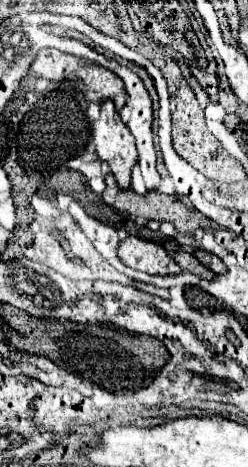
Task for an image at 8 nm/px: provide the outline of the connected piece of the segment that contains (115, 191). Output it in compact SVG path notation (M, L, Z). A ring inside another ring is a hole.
M112 173L106 175L106 189L102 193L102 199L124 217L168 221L180 233L194 233L198 229L198 219L208 219L200 211L182 203L176 195L164 195L160 191L138 195L134 189L120 189Z

